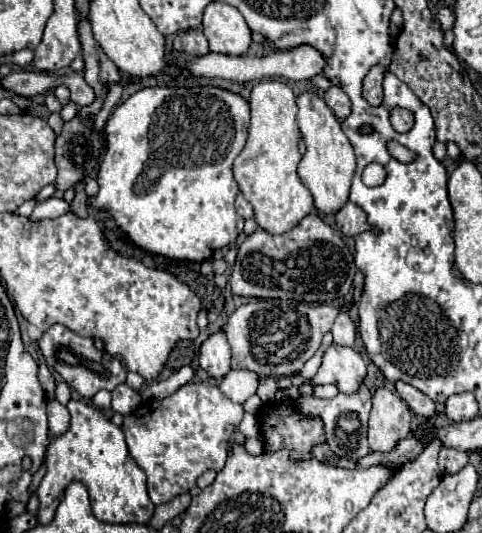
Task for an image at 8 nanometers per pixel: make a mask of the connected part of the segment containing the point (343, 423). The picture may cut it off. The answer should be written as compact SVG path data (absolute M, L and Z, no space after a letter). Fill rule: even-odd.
M362 385L354 395L338 393L334 399L300 397L294 403L296 403L296 409L302 411L302 413L322 417L324 431L326 431L326 443L330 445L334 455L358 461L360 457L370 453L368 441L366 441L366 431L368 431L368 415L370 415L370 409L372 409L372 401L370 401L370 391L368 391L366 385Z

